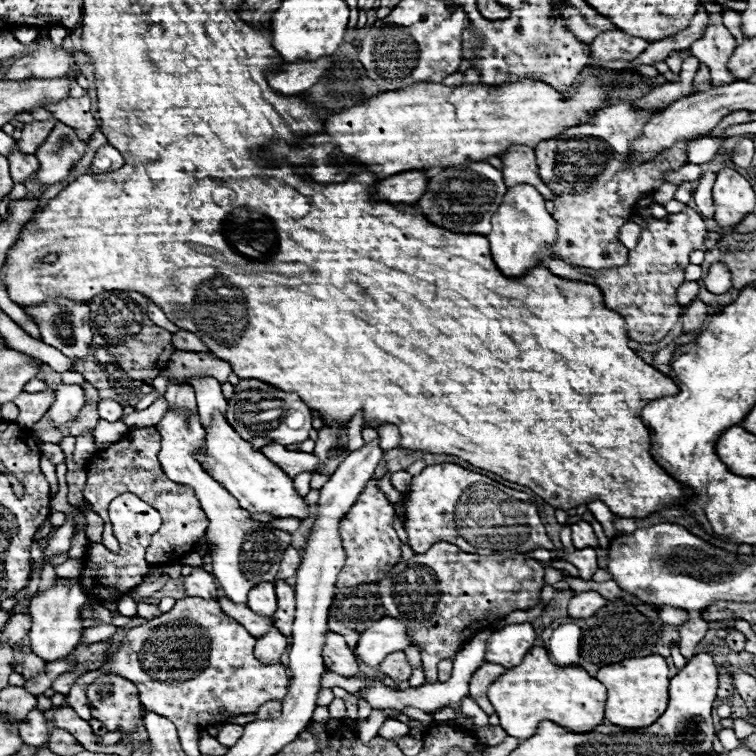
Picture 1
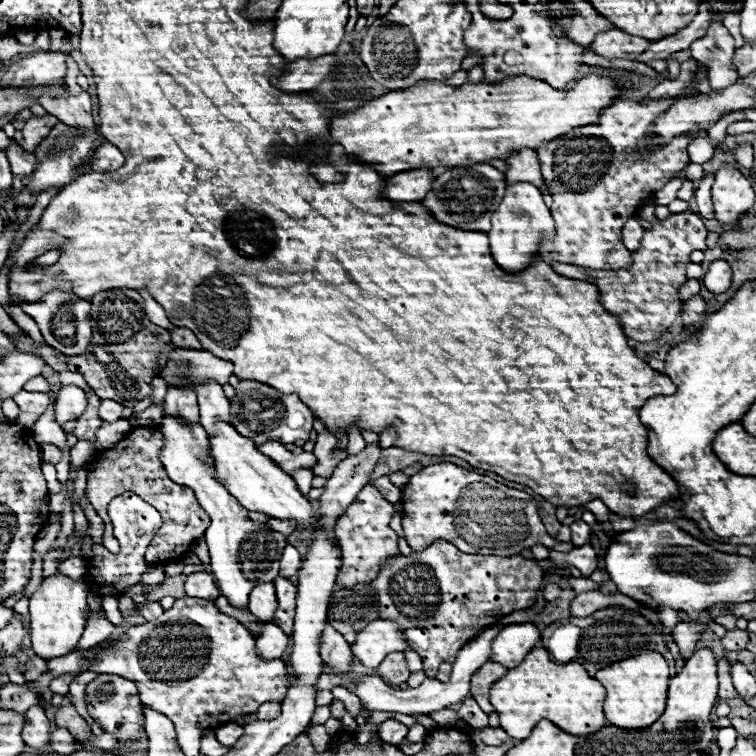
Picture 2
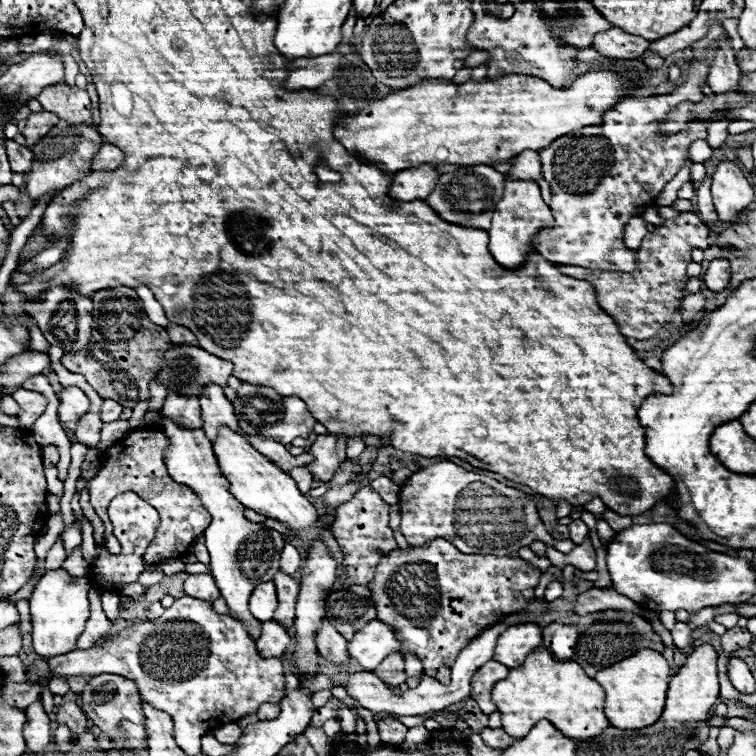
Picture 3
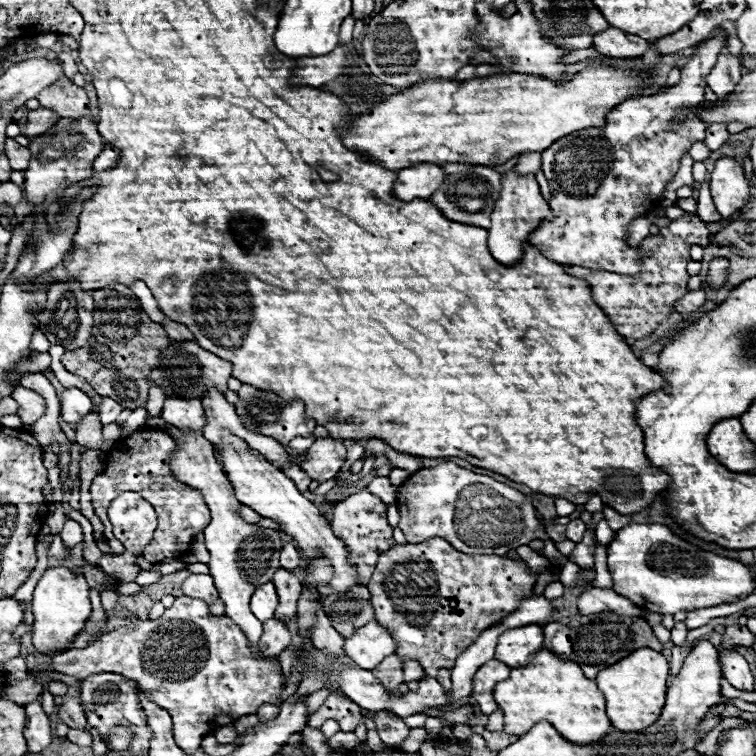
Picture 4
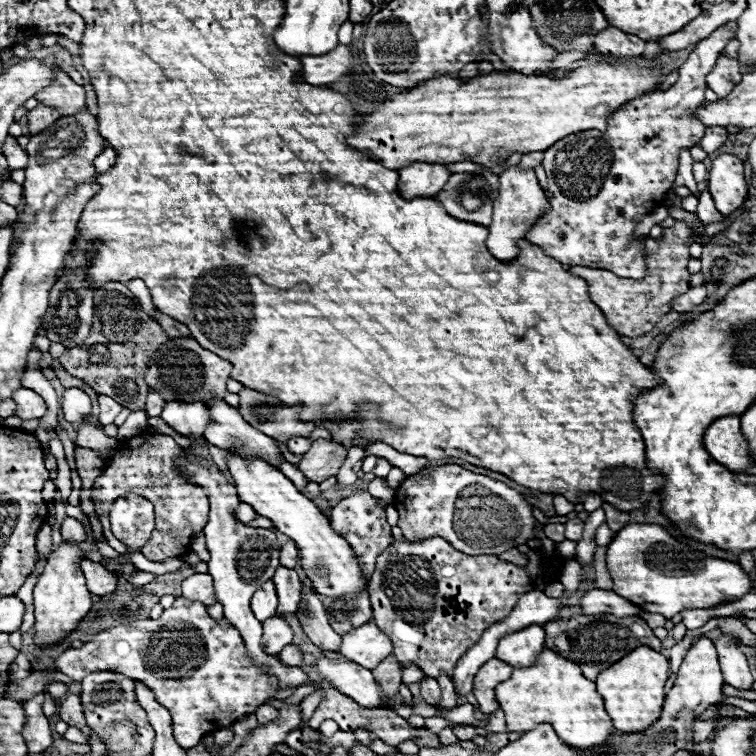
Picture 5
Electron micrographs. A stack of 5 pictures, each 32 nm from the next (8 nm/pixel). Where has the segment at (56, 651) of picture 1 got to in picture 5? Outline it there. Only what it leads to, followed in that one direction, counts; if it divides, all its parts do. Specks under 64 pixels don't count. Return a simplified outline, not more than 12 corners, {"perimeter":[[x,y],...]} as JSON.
{"perimeter":[[78,544],[34,586],[34,642],[64,642],[92,608]]}

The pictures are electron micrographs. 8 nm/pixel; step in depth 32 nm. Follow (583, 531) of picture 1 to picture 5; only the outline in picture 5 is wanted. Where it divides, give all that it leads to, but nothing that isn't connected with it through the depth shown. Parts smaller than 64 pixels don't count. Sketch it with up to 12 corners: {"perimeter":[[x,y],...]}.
{"perimeter":[[580,518],[568,520],[566,538],[578,542],[584,530]]}

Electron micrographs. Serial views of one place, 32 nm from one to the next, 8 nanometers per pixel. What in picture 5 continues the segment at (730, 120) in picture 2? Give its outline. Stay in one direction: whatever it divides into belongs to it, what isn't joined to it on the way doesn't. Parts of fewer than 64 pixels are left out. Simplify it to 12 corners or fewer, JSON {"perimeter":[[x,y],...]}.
{"perimeter":[[722,126],[706,128],[700,140],[706,152],[714,152],[728,138]]}

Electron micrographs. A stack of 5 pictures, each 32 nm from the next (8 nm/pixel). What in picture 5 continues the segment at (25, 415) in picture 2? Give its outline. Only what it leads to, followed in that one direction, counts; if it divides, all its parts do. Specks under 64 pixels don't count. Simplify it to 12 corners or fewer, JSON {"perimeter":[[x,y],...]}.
{"perimeter":[[20,388],[12,398],[14,416],[42,418],[46,402],[34,390]]}

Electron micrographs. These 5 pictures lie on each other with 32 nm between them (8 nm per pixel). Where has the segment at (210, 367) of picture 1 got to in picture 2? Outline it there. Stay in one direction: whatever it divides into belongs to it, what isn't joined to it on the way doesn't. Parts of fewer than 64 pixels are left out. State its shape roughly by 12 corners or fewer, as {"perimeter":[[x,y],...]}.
{"perimeter":[[174,348],[160,372],[168,386],[226,384],[232,364]]}

